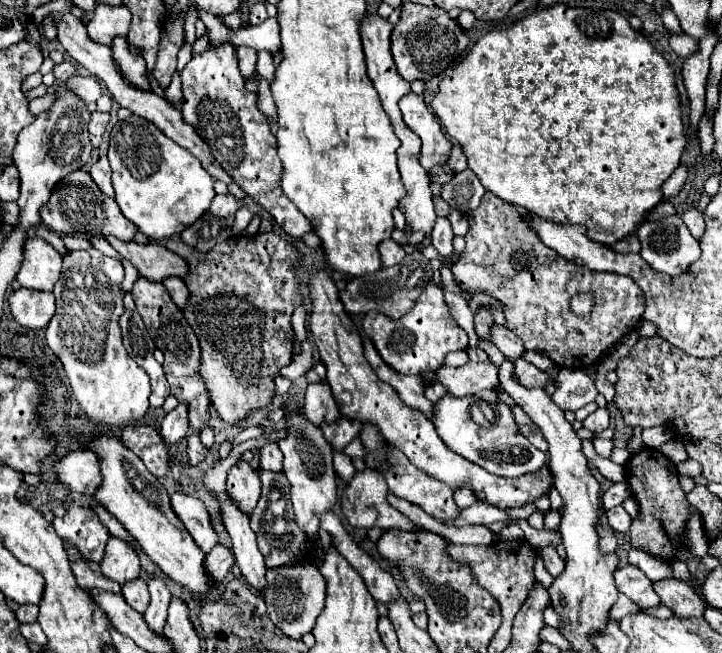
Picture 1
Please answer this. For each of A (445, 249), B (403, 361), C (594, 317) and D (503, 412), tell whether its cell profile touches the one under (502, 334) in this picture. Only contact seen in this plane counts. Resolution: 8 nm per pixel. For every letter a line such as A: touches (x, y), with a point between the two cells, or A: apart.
A: apart
B: apart
C: touches (516, 336)
D: apart

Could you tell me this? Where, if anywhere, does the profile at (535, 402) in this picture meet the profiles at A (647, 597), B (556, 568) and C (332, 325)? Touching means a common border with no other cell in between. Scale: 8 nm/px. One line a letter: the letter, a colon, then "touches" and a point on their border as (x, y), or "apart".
A: touches (614, 581)
B: touches (562, 571)
C: touches (550, 474)

